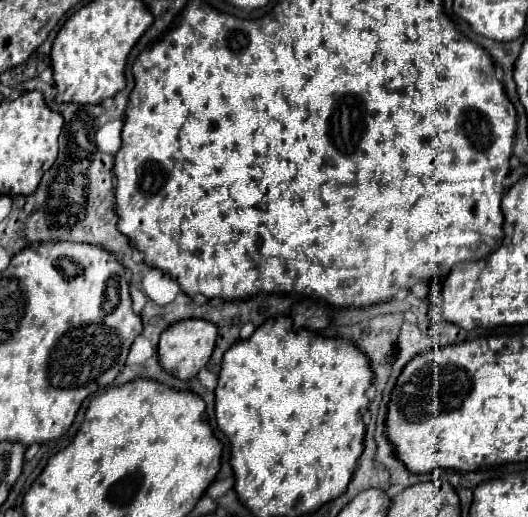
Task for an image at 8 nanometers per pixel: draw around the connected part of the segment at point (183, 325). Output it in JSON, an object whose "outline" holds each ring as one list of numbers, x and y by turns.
{"outline":[[180,320,166,328,160,336,158,344,158,362,160,366,178,380,190,380,194,378,210,360,210,354,214,350,218,328,208,320]]}

